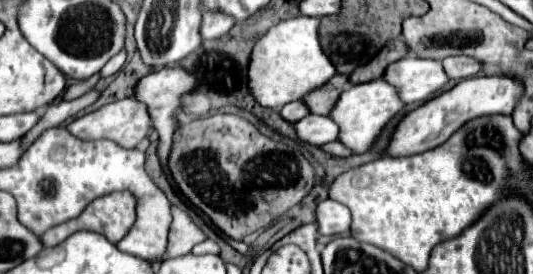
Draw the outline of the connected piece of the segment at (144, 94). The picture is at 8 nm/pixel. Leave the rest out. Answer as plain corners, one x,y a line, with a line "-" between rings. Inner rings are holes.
181,66
155,70
137,82
135,96
139,96
141,102
147,102
153,126
159,132
159,142
165,134
173,142
173,134
177,132
175,114
181,108
181,98
197,86
197,76

